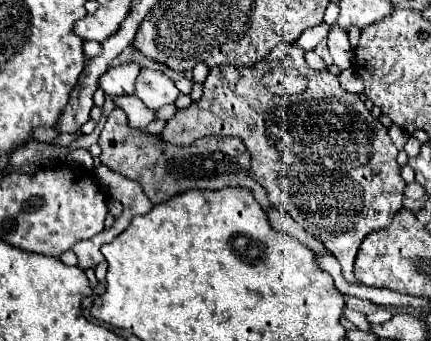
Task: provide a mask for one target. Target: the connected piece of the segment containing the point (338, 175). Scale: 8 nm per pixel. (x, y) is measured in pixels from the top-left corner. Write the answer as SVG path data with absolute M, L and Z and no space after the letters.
M296 44L278 46L270 54L272 64L290 64L300 74L308 78L308 90L300 96L284 102L280 96L272 96L260 84L264 76L264 62L250 68L218 66L212 68L204 82L204 96L198 104L186 110L178 110L172 120L166 122L160 132L162 142L174 146L190 146L196 138L204 136L238 136L250 152L250 174L264 186L270 204L276 210L292 216L306 232L314 234L340 262L342 274L350 284L358 284L354 276L354 258L362 238L374 230L386 228L394 214L402 208L406 182L400 176L400 166L396 164L396 146L392 144L388 130L370 114L364 100L358 94L346 92L338 76L328 70L312 70L304 60L304 50Z

